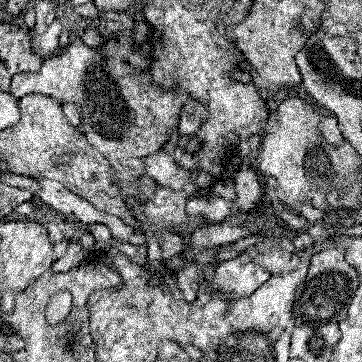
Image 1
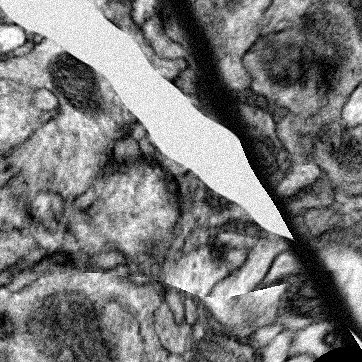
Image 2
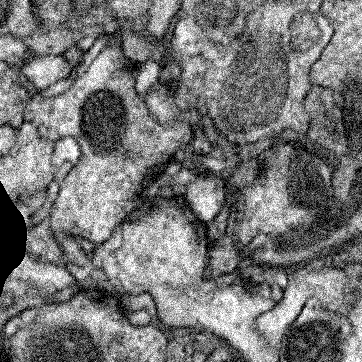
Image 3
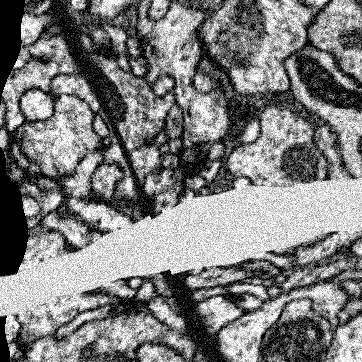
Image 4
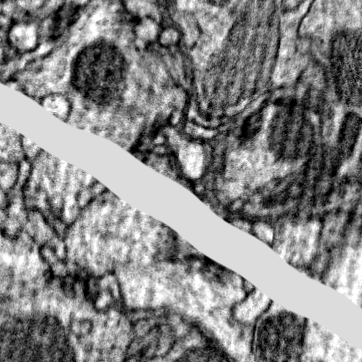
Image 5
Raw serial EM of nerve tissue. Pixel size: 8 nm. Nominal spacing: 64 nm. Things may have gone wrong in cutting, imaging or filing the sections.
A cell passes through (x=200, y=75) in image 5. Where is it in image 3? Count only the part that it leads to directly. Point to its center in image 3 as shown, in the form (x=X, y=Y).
(x=255, y=89)

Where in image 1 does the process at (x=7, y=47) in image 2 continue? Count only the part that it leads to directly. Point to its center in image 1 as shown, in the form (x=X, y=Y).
(x=50, y=42)

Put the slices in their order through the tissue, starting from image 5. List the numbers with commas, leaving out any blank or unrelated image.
5, 3, 2, 4, 1

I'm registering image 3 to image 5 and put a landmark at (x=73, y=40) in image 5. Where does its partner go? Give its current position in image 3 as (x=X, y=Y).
(x=80, y=83)

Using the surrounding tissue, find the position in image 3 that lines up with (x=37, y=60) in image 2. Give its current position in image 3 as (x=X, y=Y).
(x=74, y=98)

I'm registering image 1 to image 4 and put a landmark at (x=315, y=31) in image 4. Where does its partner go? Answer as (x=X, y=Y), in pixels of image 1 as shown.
(x=320, y=19)

